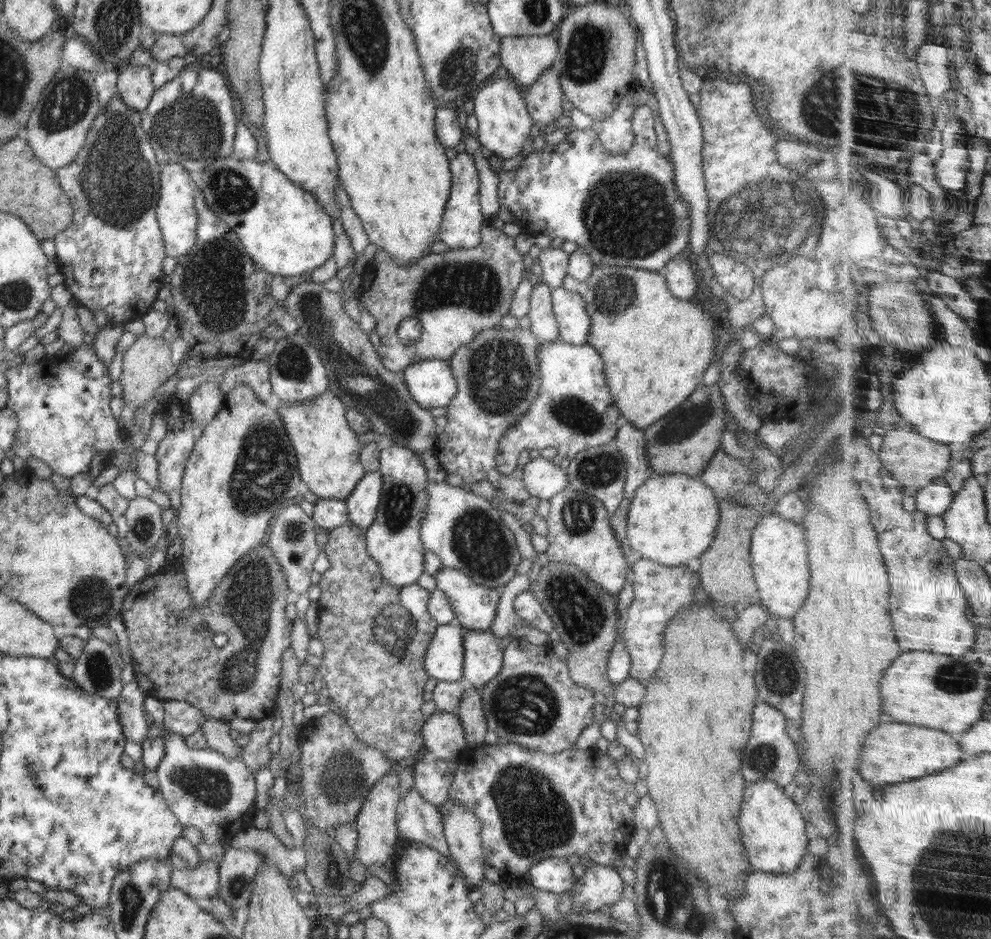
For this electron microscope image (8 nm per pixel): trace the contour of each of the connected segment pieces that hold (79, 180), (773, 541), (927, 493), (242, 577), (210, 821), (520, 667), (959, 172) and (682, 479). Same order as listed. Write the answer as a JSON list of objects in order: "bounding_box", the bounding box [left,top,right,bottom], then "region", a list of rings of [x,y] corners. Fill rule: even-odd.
[{"bounding_box":[52,94,168,325],"region":[[[115,94],[112,101],[108,103],[106,109],[92,121],[91,127],[88,129],[86,142],[76,155],[76,158],[67,166],[60,167],[56,170],[57,182],[68,195],[69,202],[74,209],[72,222],[66,230],[61,230],[54,237],[56,248],[56,259],[53,261],[52,269],[63,274],[63,284],[69,290],[69,298],[74,298],[75,301],[90,310],[93,314],[102,311],[108,319],[108,325],[125,324],[129,321],[142,319],[151,309],[153,303],[158,299],[158,291],[163,287],[168,277],[164,275],[162,268],[162,260],[166,256],[165,246],[161,235],[161,228],[156,218],[156,209],[158,206],[158,199],[160,194],[160,177],[161,172],[156,162],[155,152],[153,151],[151,138],[147,136],[146,132],[141,127],[141,112],[132,110],[121,96]]]},{"bounding_box":[750,512,810,619],"region":[[[775,512],[762,516],[754,527],[750,545],[751,567],[753,570],[754,581],[758,585],[757,603],[764,606],[771,616],[790,619],[796,610],[802,606],[804,598],[808,596],[808,582],[810,582],[810,568],[808,568],[808,546],[804,538],[802,526],[794,521],[786,520]]]},{"bounding_box":[915,478,957,516],"region":[[[940,478],[934,484],[918,490],[915,497],[917,510],[941,516],[951,509],[957,494],[944,478]]]},{"bounding_box":[120,543,293,722],"region":[[[261,543],[256,548],[250,549],[236,566],[232,566],[232,570],[218,582],[218,587],[214,589],[211,597],[207,600],[207,604],[196,607],[193,605],[191,598],[188,595],[188,585],[186,585],[185,574],[183,566],[181,566],[181,556],[174,553],[174,558],[167,561],[162,573],[155,575],[148,575],[134,586],[129,587],[128,594],[124,597],[120,615],[125,622],[128,631],[129,646],[132,656],[132,663],[134,663],[134,676],[137,685],[145,692],[146,695],[152,695],[156,699],[162,701],[186,701],[202,711],[205,717],[215,718],[216,720],[224,720],[230,722],[233,718],[250,718],[256,721],[272,718],[276,708],[276,699],[279,691],[280,673],[282,666],[283,652],[291,646],[291,630],[293,627],[293,620],[286,617],[286,598],[290,593],[288,585],[285,581],[285,572],[283,568],[275,561],[271,548],[267,543]],[[173,612],[178,618],[179,623],[170,626],[167,621],[167,616]],[[219,633],[228,636],[228,642],[225,646],[218,647],[212,643],[214,634]]]},{"bounding_box":[155,731,258,845],"region":[[[172,731],[165,734],[165,755],[155,770],[160,785],[158,790],[183,828],[192,826],[198,829],[207,845],[219,843],[227,845],[238,832],[253,826],[253,819],[258,813],[255,808],[257,792],[255,774],[250,772],[241,757],[226,758],[210,748],[200,750],[190,748],[183,739]]]},{"bounding_box":[480,637,596,754],"region":[[[512,637],[503,650],[503,662],[500,672],[480,690],[487,730],[496,732],[500,740],[527,746],[544,754],[574,747],[582,730],[595,721],[592,715],[592,706],[596,704],[595,692],[578,686],[570,678],[567,662],[556,657],[550,645],[533,645],[525,637]]]},{"bounding_box":[935,141,970,192],"region":[[[962,141],[962,146],[947,148],[935,162],[936,180],[948,189],[961,192],[966,188],[970,167],[970,149],[968,143]]]},{"bounding_box":[626,473,719,567],"region":[[[654,473],[639,486],[629,506],[626,520],[626,536],[632,550],[641,558],[648,558],[666,567],[686,564],[690,558],[699,558],[713,541],[719,523],[719,501],[716,492],[706,486],[699,477],[685,474]]]}]

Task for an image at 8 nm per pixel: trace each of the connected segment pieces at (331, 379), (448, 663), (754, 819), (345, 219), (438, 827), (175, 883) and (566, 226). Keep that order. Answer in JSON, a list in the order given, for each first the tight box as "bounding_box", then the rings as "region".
[{"bounding_box":[281,280,440,453],"region":[[[312,280],[302,281],[296,286],[291,286],[288,296],[281,304],[298,323],[300,332],[305,334],[310,346],[318,350],[318,356],[322,359],[324,369],[328,373],[329,391],[340,398],[346,408],[357,410],[366,416],[371,422],[371,431],[386,435],[389,444],[401,445],[414,453],[427,452],[438,442],[440,427],[436,427],[434,423],[436,417],[430,413],[430,409],[422,408],[413,400],[404,383],[402,372],[394,373],[382,365],[380,357],[370,342],[369,335],[360,329],[358,322],[346,314],[344,303],[340,299],[343,293],[344,290],[339,295],[328,291],[322,284]]]},{"bounding_box":[423,623,463,682],"region":[[[458,623],[437,626],[423,660],[428,676],[446,682],[463,679],[463,632]]]},{"bounding_box":[738,781,808,872],"region":[[[771,781],[749,783],[744,790],[738,827],[742,845],[748,852],[748,863],[754,872],[792,872],[808,852],[807,823],[794,789],[780,787]]]},{"bounding_box":[336,180,371,256],"region":[[[337,180],[336,202],[341,206],[340,210],[343,229],[350,238],[350,244],[352,245],[352,248],[354,248],[355,254],[357,254],[357,256],[362,256],[364,249],[371,242],[368,240],[366,231],[361,225],[359,216],[351,209],[351,198],[346,194],[346,191],[343,189],[343,186],[341,186],[339,180]]]},{"bounding_box":[397,787,456,866],"region":[[[412,787],[410,792],[403,794],[401,809],[403,816],[397,821],[399,837],[408,838],[440,852],[456,866],[456,861],[448,849],[448,842],[445,841],[444,816],[438,806],[424,801],[415,787]]]},{"bounding_box":[171,862,219,898],"region":[[[203,862],[196,869],[174,869],[171,868],[171,886],[183,890],[192,898],[210,898],[219,894],[219,872],[218,862]]]},{"bounding_box":[487,106,690,271],"region":[[[640,106],[634,110],[636,139],[626,154],[612,154],[608,152],[599,141],[596,131],[590,127],[588,130],[573,128],[565,137],[563,142],[546,144],[541,151],[531,151],[523,157],[519,166],[511,171],[504,171],[501,167],[503,158],[494,154],[487,154],[490,166],[499,176],[498,202],[499,208],[506,208],[511,212],[513,223],[520,226],[522,232],[535,236],[546,234],[550,238],[563,238],[568,242],[576,242],[578,248],[582,249],[592,259],[595,265],[604,266],[631,266],[642,270],[659,271],[664,265],[676,256],[686,255],[689,246],[690,217],[689,206],[684,202],[677,191],[674,178],[674,167],[671,158],[658,153],[656,145],[656,130],[654,128],[654,113],[648,106]]]}]

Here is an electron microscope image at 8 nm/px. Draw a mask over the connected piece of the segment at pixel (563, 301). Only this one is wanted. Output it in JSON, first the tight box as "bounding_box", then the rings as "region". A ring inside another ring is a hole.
{"bounding_box":[551,286,592,346],"region":[[[563,286],[551,289],[551,297],[560,329],[560,341],[576,346],[587,344],[592,321],[586,312],[584,299]]]}

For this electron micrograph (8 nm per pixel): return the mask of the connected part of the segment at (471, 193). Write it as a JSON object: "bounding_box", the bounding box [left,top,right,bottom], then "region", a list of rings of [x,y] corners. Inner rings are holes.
{"bounding_box":[439,148,486,249],"region":[[[462,148],[458,155],[449,161],[452,173],[452,188],[446,201],[442,222],[440,223],[439,240],[448,244],[451,249],[472,248],[481,241],[481,224],[486,220],[480,212],[479,192],[480,179],[471,153]]]}

